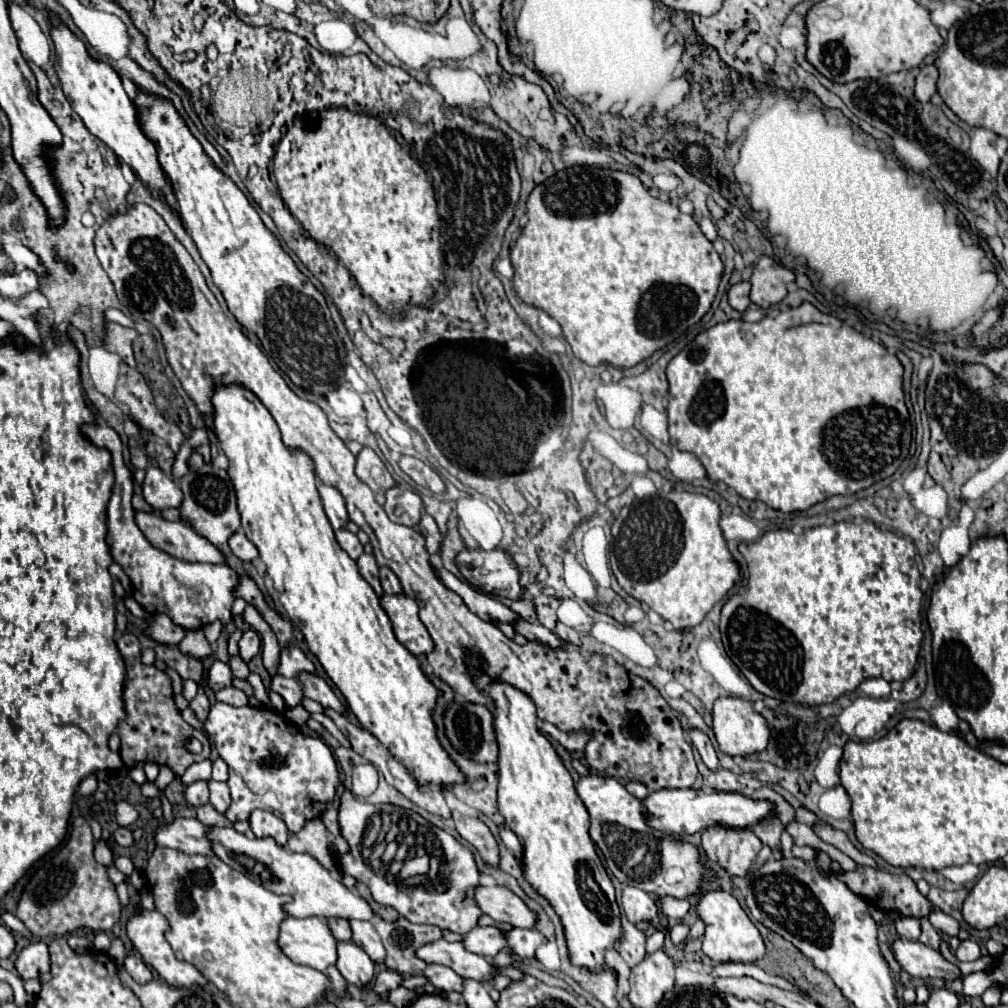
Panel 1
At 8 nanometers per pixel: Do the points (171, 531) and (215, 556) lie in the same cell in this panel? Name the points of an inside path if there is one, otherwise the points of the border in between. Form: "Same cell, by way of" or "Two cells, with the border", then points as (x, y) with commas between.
Same cell, by way of (185, 531)

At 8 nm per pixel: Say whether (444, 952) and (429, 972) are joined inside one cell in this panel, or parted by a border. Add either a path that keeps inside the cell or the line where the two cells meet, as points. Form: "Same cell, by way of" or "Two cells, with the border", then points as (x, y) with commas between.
Two cells, with the border (427, 964), (434, 963), (448, 966), (448, 968), (452, 968), (452, 970), (456, 972), (456, 974), (459, 974), (463, 979)

